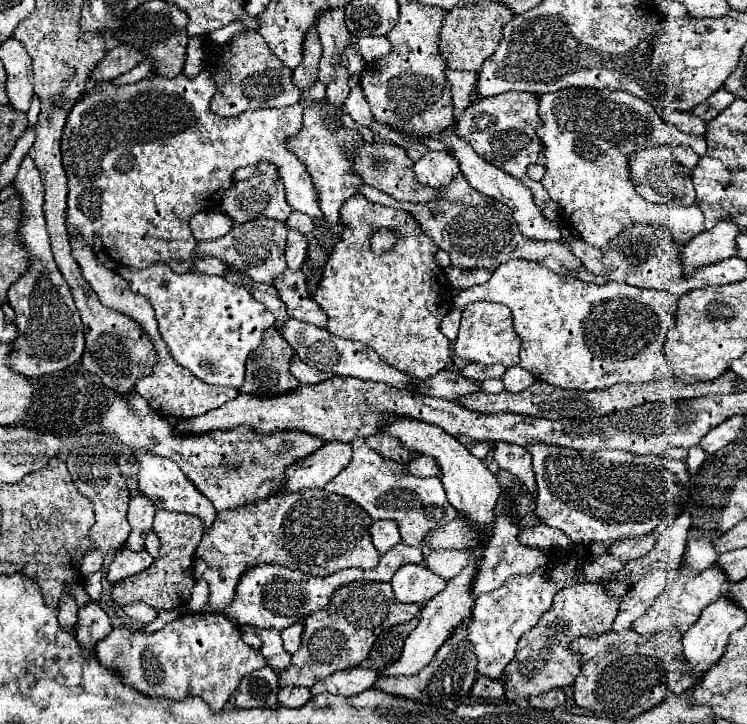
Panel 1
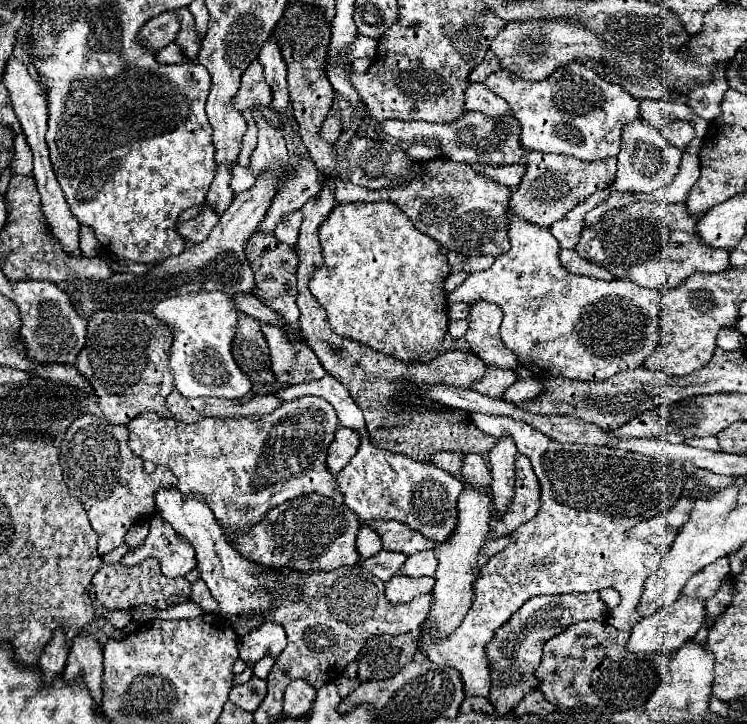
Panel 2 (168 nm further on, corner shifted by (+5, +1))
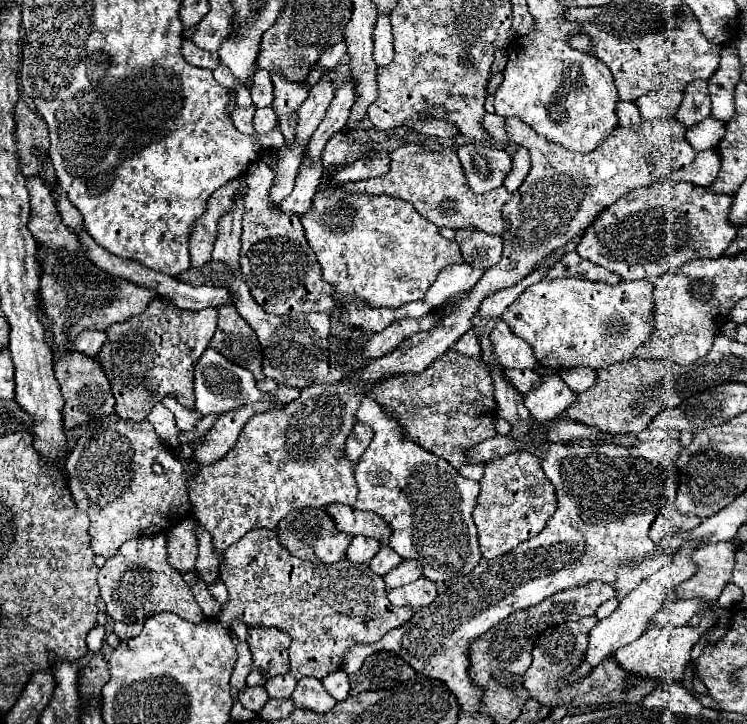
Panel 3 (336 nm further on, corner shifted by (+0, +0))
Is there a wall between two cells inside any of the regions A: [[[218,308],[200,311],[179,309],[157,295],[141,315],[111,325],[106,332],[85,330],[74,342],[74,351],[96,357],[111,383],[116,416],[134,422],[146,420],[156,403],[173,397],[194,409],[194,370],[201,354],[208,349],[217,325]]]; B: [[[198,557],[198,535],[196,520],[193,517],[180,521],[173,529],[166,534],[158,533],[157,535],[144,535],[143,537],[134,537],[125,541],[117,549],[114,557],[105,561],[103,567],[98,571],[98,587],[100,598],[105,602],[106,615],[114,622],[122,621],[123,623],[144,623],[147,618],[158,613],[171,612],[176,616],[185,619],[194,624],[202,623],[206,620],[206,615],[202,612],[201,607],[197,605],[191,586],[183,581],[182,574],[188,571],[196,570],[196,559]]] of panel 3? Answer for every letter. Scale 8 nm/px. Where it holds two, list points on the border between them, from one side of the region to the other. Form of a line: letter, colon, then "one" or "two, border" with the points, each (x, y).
A: two, border (106, 332), (107, 340), (96, 356)
B: two, border (165, 535), (167, 560), (181, 574)

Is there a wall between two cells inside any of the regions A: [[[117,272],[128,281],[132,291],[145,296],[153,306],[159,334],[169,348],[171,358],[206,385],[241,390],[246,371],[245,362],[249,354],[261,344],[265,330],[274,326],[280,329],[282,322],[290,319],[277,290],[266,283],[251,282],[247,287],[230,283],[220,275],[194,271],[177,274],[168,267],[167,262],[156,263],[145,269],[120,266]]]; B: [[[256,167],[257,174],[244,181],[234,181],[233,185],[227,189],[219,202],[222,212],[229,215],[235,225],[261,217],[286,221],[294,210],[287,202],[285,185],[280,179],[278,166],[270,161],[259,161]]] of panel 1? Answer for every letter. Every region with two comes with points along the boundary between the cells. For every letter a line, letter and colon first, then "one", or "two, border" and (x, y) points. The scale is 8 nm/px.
A: two, border (248, 287), (247, 290), (250, 294), (275, 318), (276, 325)
B: one

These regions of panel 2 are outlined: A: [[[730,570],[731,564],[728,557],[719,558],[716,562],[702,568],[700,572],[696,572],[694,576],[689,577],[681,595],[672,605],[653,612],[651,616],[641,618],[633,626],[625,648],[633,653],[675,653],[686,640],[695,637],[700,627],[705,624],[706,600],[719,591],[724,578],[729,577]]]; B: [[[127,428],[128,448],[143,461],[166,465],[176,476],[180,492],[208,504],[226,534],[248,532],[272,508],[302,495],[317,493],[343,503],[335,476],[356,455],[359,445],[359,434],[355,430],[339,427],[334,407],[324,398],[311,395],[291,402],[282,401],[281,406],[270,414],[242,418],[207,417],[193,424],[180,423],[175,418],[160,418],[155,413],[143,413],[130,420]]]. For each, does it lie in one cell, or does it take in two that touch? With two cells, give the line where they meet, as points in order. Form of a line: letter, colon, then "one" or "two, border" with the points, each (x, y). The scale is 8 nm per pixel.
A: two, border (681, 595), (689, 598), (706, 599)
B: two, border (338, 426), (333, 434), (332, 441), (327, 446), (325, 457), (325, 465), (334, 476)

